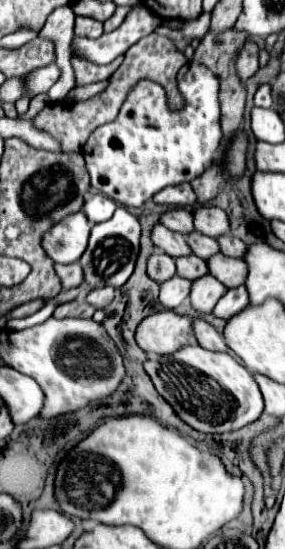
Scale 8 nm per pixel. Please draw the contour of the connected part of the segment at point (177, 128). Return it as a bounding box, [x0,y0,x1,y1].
[83,60,223,206]

